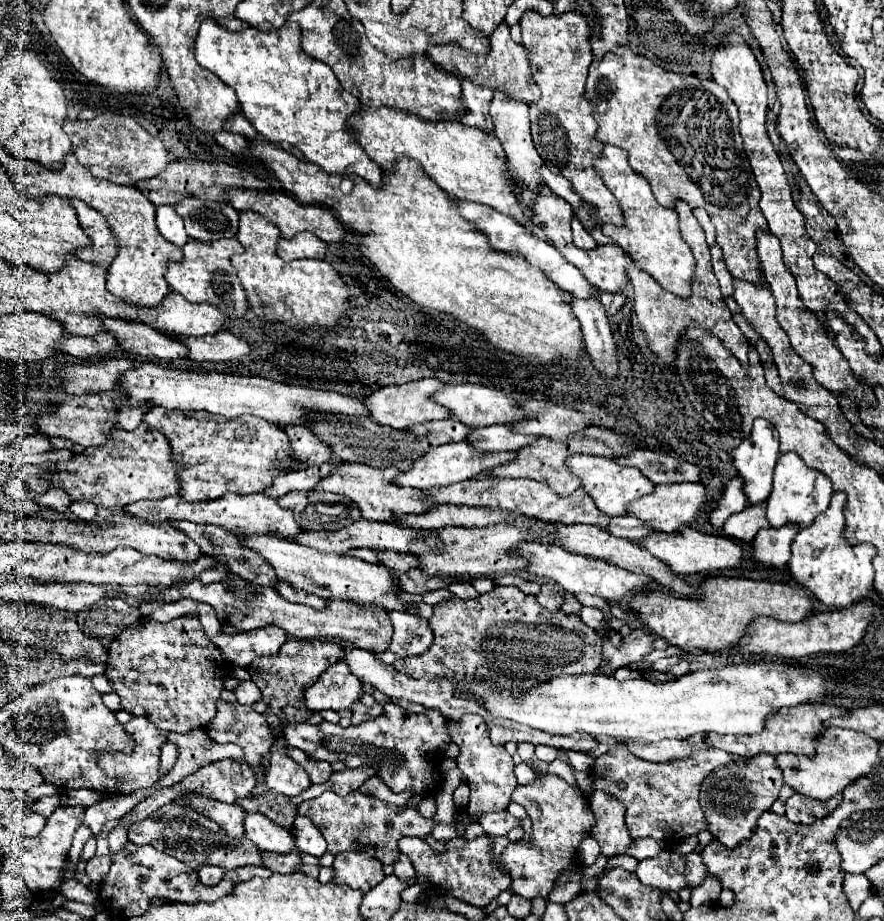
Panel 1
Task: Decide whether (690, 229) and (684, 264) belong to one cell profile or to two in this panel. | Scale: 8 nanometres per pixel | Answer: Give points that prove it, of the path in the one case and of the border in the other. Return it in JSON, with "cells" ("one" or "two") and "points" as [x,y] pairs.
{"cells":"two","points":[[646,271],[669,293],[682,298],[690,297],[690,286],[695,270],[695,258],[691,248],[681,235],[678,226],[678,215],[674,208]]}

